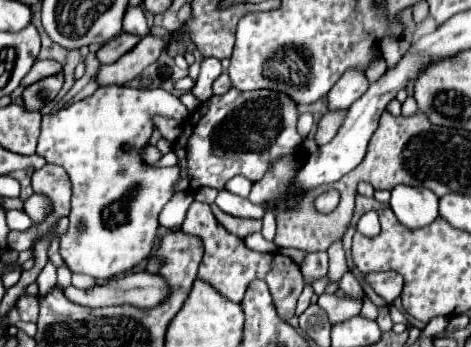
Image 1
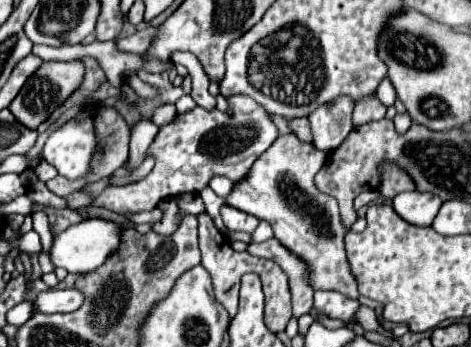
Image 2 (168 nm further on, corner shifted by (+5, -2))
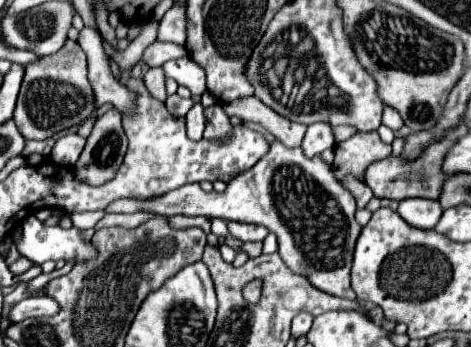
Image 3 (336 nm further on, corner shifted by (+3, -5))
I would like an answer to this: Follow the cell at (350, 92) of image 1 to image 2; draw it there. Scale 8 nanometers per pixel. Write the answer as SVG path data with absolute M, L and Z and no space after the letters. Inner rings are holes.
M337 98L337 102L329 102L329 106L319 106L309 116L313 146L317 150L331 152L347 138L347 134L353 130L353 106L355 102L349 102L349 98Z

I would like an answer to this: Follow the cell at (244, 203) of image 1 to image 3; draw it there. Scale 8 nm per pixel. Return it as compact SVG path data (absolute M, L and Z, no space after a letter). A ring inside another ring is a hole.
M227 223L229 225L229 231L235 239L239 239L241 243L247 243L247 241L263 241L267 237L267 229L261 227L261 225L247 225L247 223Z

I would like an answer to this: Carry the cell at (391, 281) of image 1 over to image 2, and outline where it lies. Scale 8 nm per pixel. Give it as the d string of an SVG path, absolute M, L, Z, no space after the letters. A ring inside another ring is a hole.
M295 134L279 136L277 142L255 160L251 172L235 184L225 202L259 220L267 220L273 226L275 238L309 262L315 290L337 290L347 298L357 300L357 278L353 278L353 272L349 270L343 246L347 230L341 224L337 200L329 194L321 194L313 184L313 176L321 170L325 160L325 152L317 150L313 144L299 142Z

